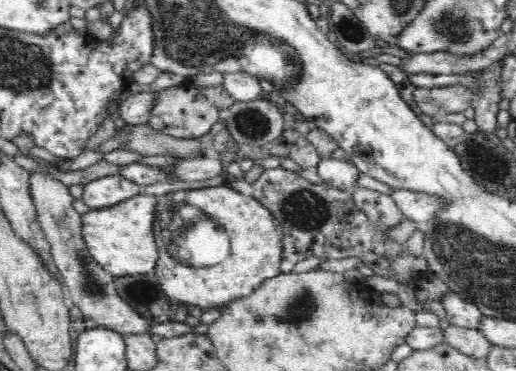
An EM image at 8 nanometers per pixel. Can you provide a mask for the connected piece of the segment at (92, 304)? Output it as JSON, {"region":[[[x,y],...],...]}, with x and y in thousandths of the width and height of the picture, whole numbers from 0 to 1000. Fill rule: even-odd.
{"region":[[[64,464],[58,474],[58,518],[74,598],[99,660],[101,690],[109,706],[109,722],[116,728],[122,763],[128,765],[143,822],[157,833],[163,852],[186,865],[190,881],[217,887],[217,892],[244,903],[291,900],[293,876],[262,833],[256,833],[240,806],[225,787],[221,744],[194,722],[190,709],[171,685],[167,658],[159,636],[157,582],[141,563],[141,531],[134,504],[118,488],[93,474],[89,464]]]}

